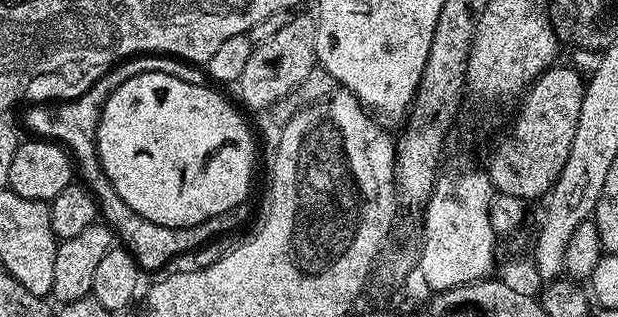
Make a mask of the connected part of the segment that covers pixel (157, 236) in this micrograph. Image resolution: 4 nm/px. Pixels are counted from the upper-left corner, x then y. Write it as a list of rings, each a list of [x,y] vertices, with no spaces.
[[[138,54],[116,64],[110,72],[103,74],[103,78],[99,78],[99,82],[95,82],[91,86],[91,90],[79,94],[79,98],[48,104],[29,104],[24,111],[26,110],[25,124],[33,131],[30,133],[34,137],[54,141],[62,145],[69,153],[75,165],[76,175],[80,177],[91,195],[97,198],[100,219],[113,229],[114,237],[135,258],[137,267],[141,269],[142,273],[149,274],[156,268],[171,263],[176,256],[185,256],[188,252],[203,247],[208,240],[213,240],[216,236],[223,235],[224,232],[235,231],[244,222],[245,216],[244,211],[234,210],[219,214],[215,218],[207,218],[195,226],[168,228],[143,218],[143,214],[135,214],[135,210],[131,210],[131,206],[127,206],[127,202],[123,202],[123,198],[119,198],[119,194],[115,194],[115,186],[111,186],[111,182],[99,162],[97,123],[101,117],[101,108],[107,102],[109,95],[115,90],[119,90],[119,86],[123,86],[123,82],[127,82],[127,78],[144,72],[166,72],[192,84],[200,84],[203,80],[202,69],[187,60],[178,60],[176,56],[164,54]]]

